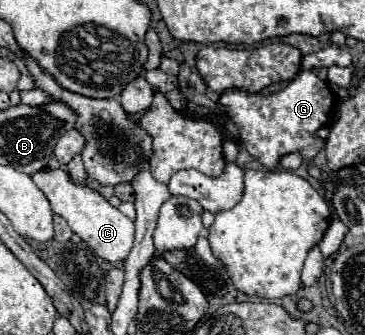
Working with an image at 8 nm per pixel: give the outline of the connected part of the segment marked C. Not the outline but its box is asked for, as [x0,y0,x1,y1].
[33,169,135,263]

